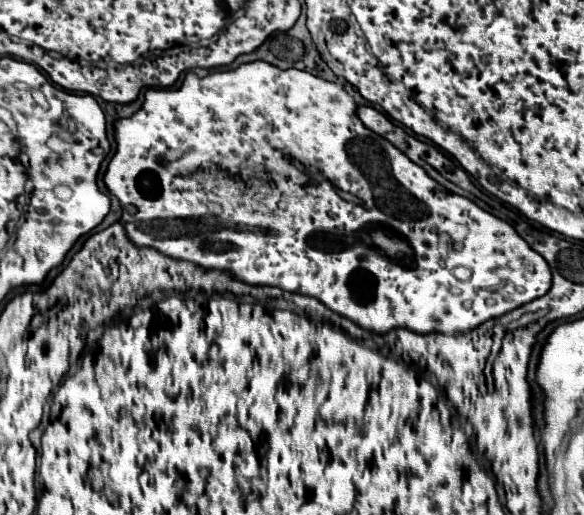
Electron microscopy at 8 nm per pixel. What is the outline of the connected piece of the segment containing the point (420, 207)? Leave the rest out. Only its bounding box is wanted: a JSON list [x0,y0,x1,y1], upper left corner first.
[104,61,552,335]

